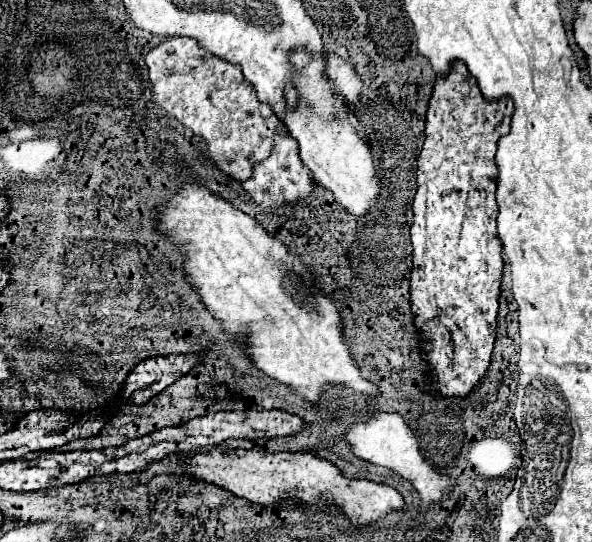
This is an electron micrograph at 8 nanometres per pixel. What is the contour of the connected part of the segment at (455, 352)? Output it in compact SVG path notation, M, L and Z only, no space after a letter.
M455 62L451 74L439 76L433 88L433 96L429 102L427 110L427 138L423 144L423 150L417 158L417 194L413 200L413 224L411 224L411 244L413 244L413 270L411 270L411 310L415 314L415 326L423 334L421 338L425 340L423 352L429 358L433 378L437 380L433 384L435 390L439 390L443 396L465 396L469 394L485 370L489 368L489 358L493 352L493 340L495 340L495 326L497 326L497 308L499 308L499 292L501 292L501 276L503 276L503 258L501 258L501 240L497 234L497 200L495 200L495 190L497 190L497 164L495 164L495 152L497 152L497 142L499 138L509 134L509 124L513 116L513 102L509 98L499 98L495 102L487 102L481 98L481 90L477 88L477 80L469 74L469 70L463 66L463 62Z

